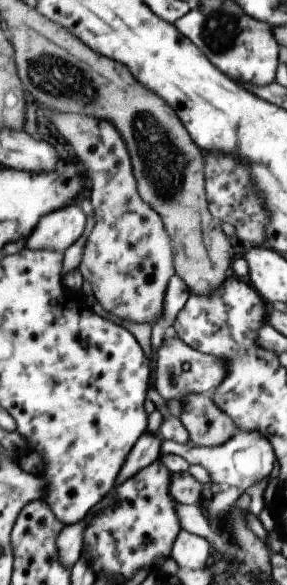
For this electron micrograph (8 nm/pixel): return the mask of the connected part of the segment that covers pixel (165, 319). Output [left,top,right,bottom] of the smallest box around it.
[150,274,190,352]

